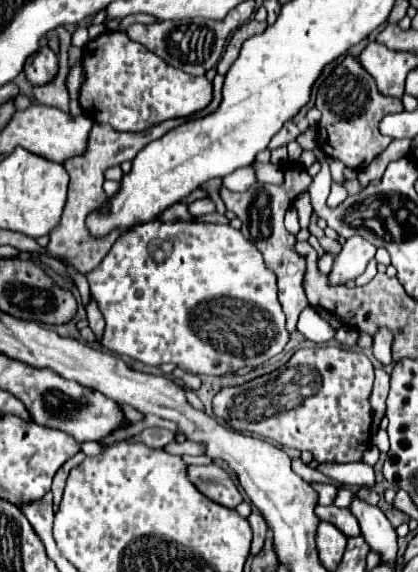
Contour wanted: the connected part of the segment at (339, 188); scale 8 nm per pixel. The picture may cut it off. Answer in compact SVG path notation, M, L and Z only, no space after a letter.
M332 181L332 191L330 191L330 197L328 197L328 205L330 205L330 207L336 207L336 205L340 205L346 197L348 197L348 191L346 191L344 183Z

